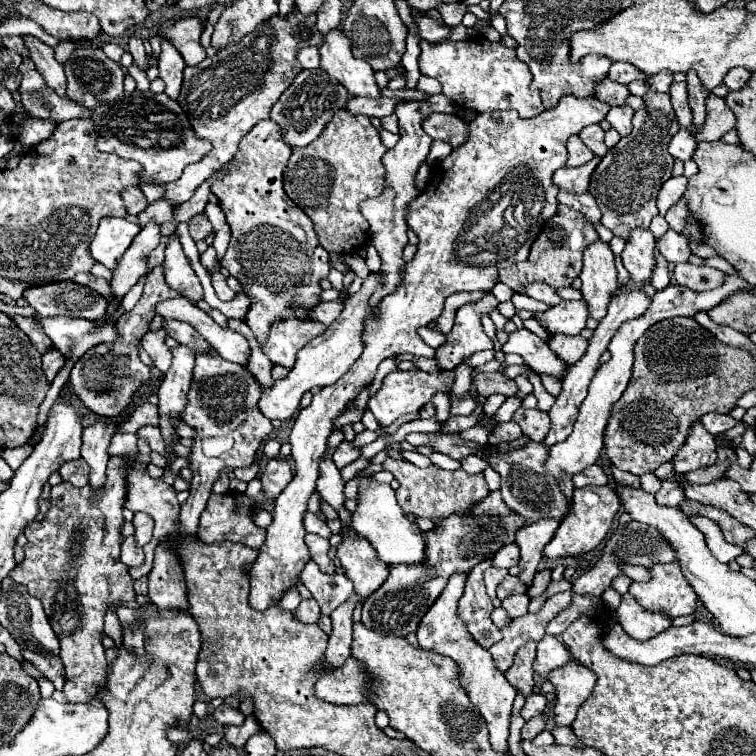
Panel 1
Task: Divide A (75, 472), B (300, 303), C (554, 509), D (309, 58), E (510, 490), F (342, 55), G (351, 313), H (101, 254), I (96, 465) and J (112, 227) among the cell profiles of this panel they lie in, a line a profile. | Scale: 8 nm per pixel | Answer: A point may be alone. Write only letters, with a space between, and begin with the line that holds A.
A
B
C E
D
F
G
H J
I

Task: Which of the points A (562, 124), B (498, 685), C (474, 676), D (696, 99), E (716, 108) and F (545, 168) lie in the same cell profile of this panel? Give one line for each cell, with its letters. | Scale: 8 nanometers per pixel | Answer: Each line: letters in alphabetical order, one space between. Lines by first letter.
A F
B C
D
E

